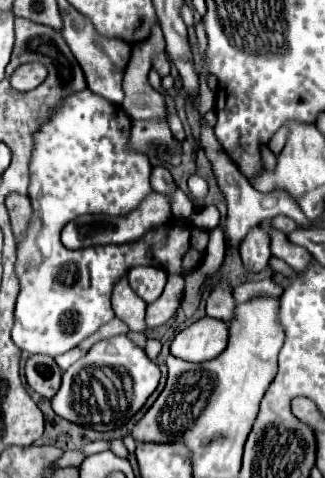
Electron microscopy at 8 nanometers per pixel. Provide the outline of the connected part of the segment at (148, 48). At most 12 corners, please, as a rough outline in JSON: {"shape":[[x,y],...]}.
{"shape":[[155,22],[133,46],[121,106],[133,120],[167,120],[165,96],[147,82],[151,56],[163,52]]}

